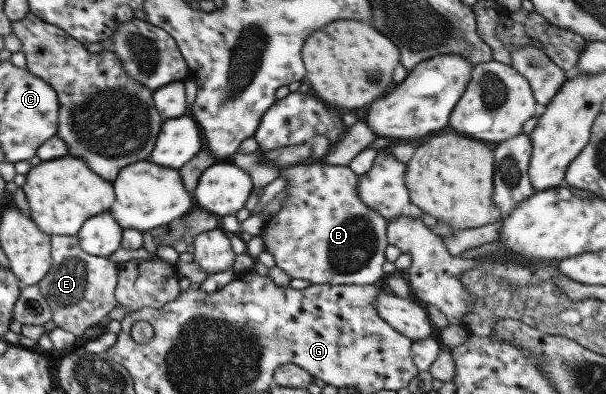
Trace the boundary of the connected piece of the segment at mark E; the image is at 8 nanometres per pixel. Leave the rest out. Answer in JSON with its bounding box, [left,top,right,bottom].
[36,235,117,336]

